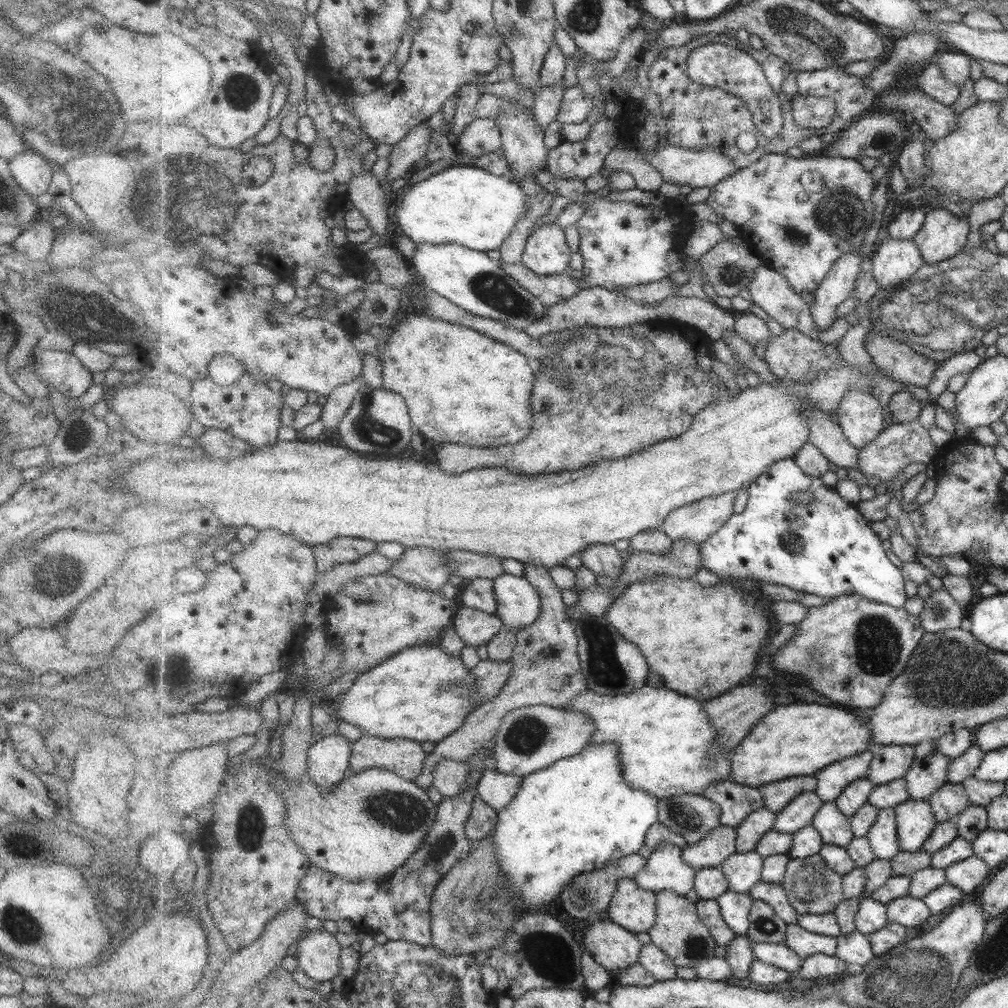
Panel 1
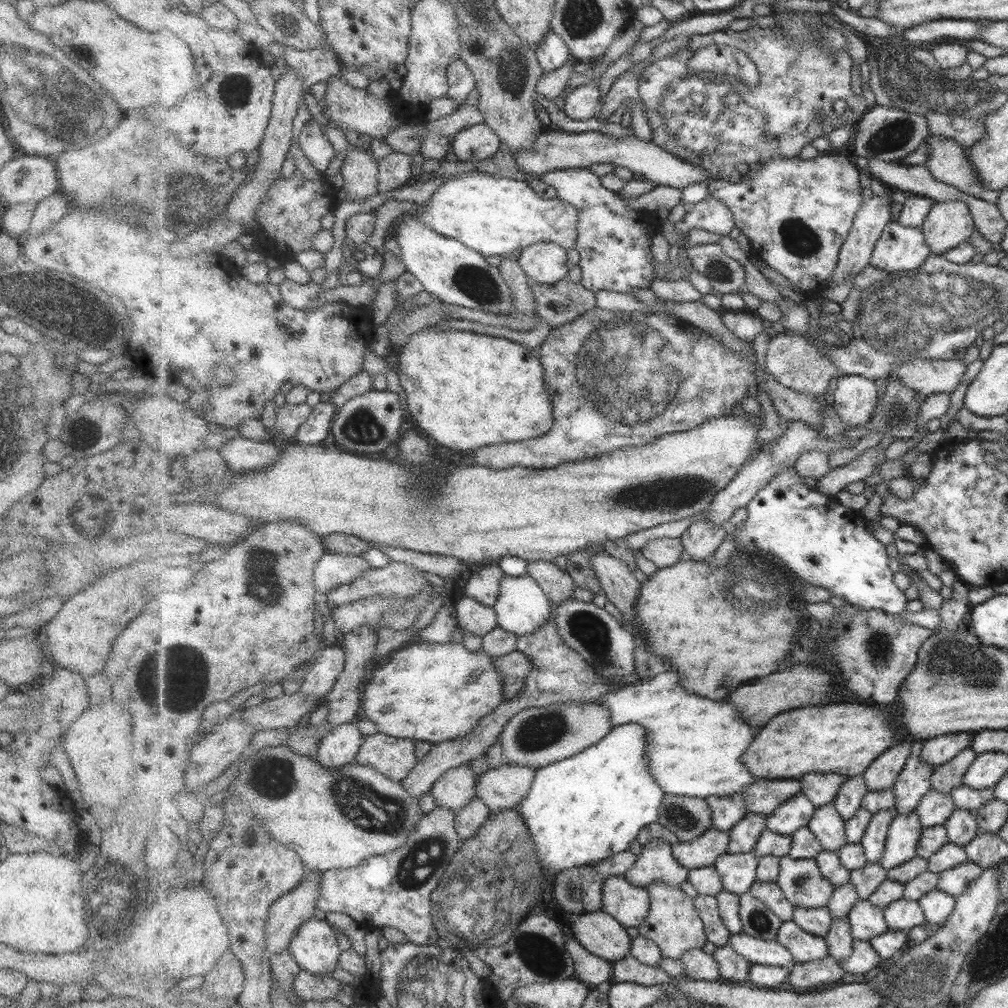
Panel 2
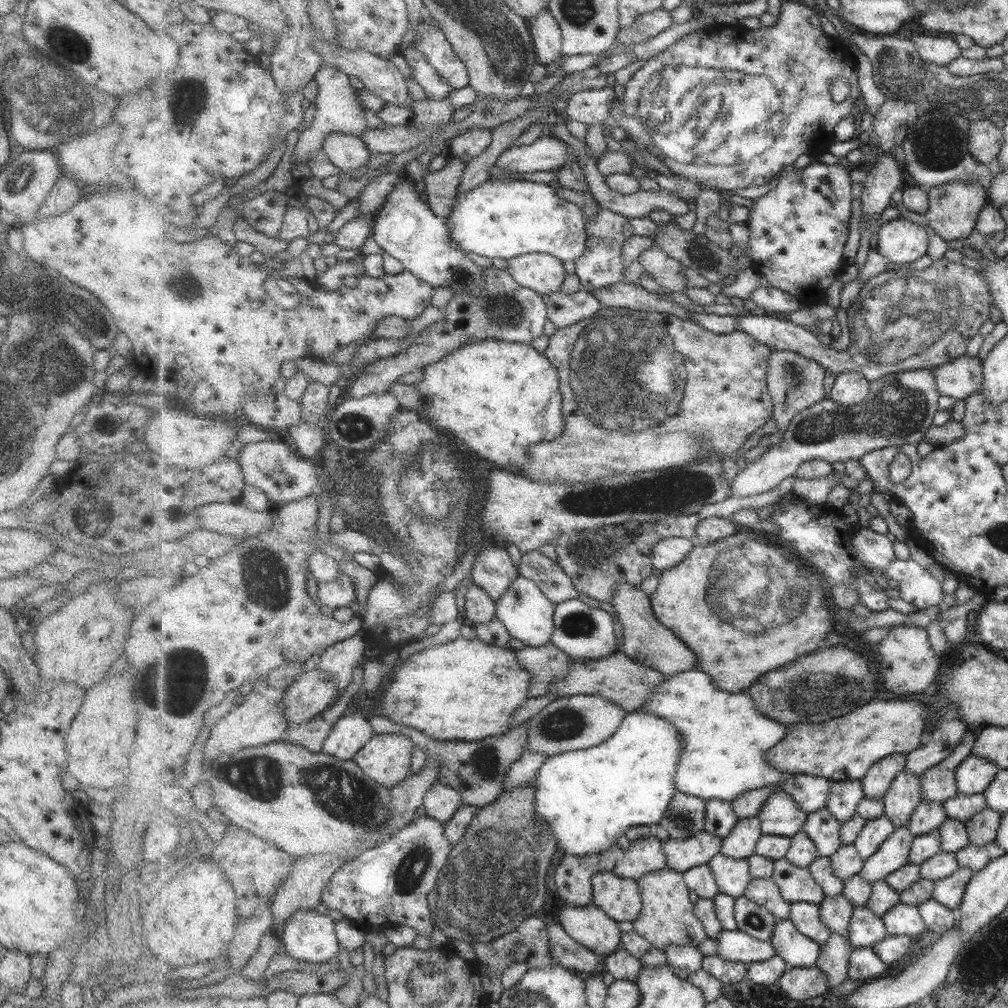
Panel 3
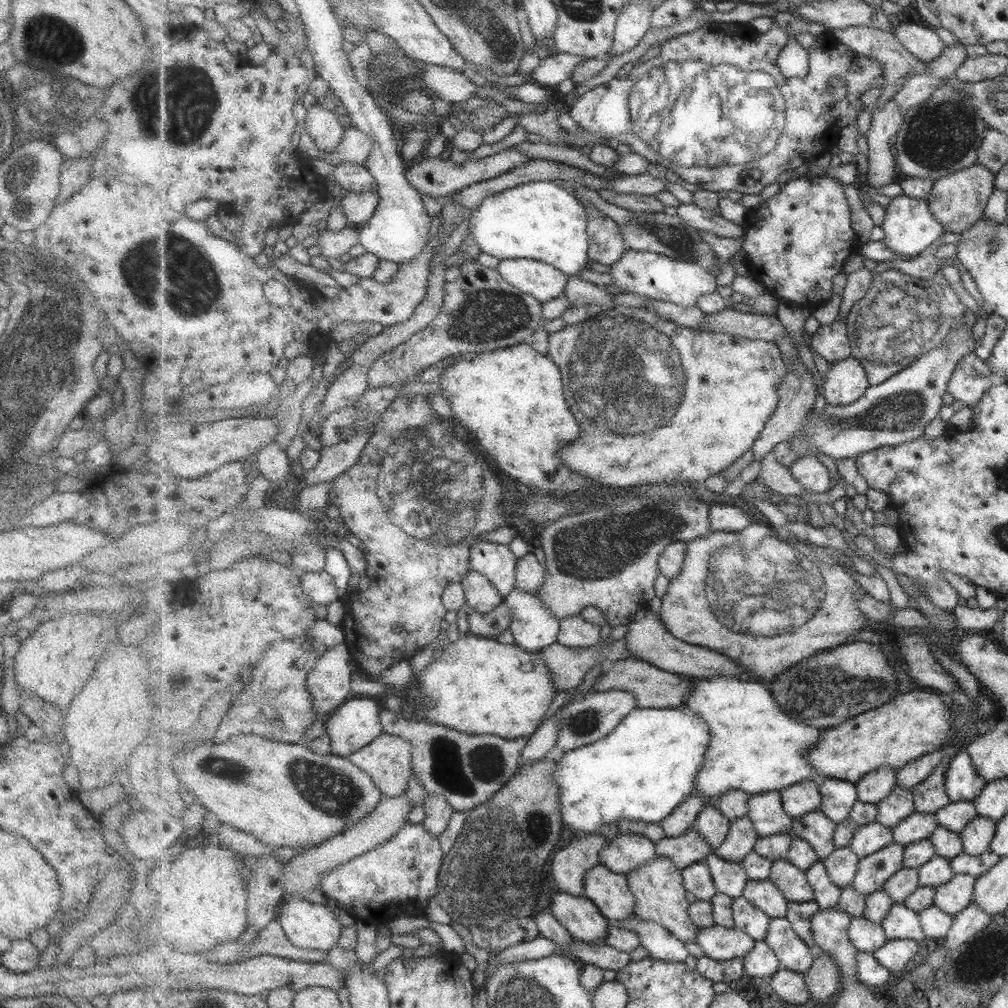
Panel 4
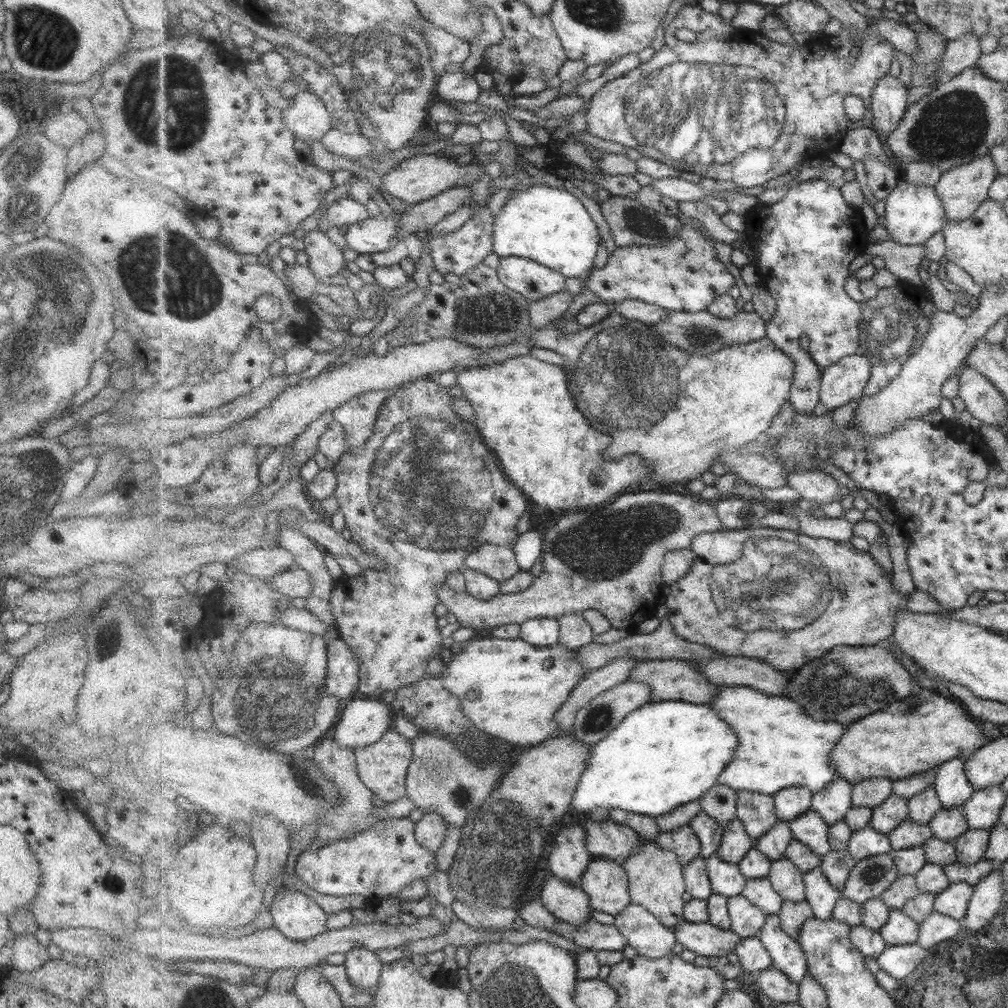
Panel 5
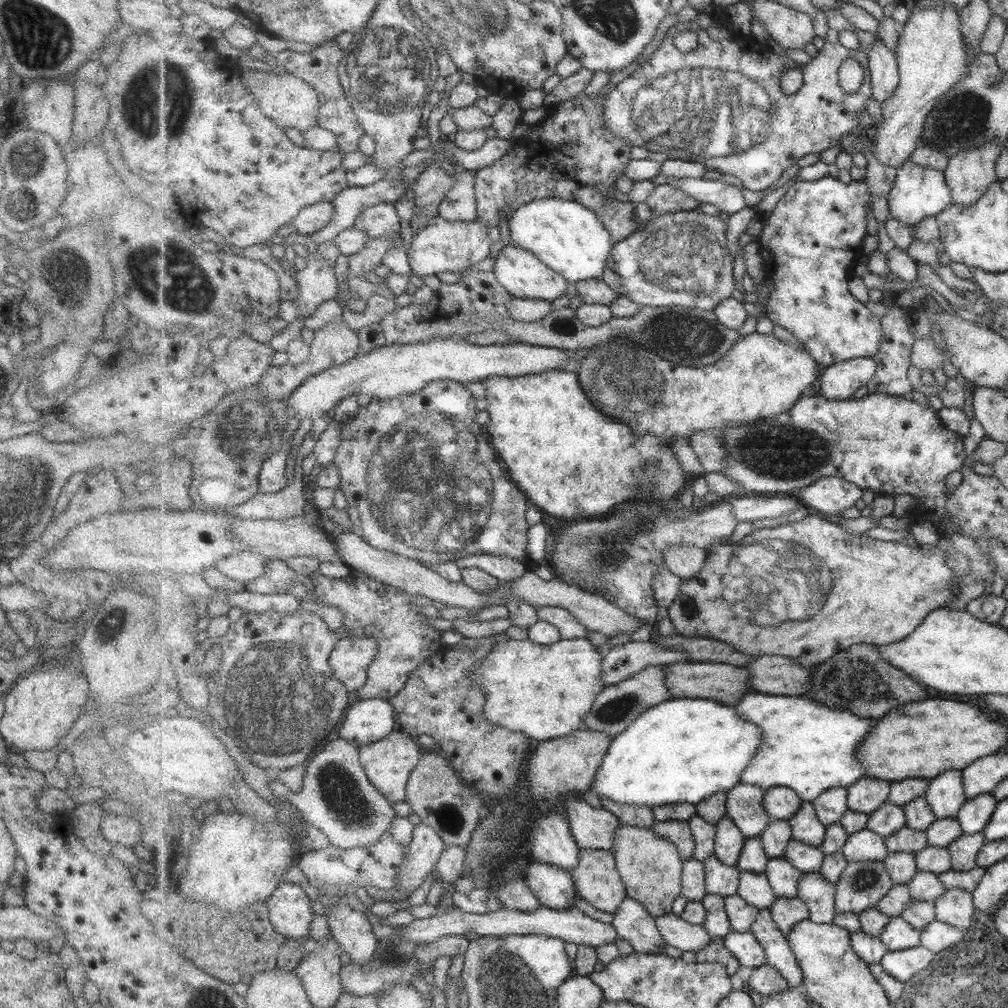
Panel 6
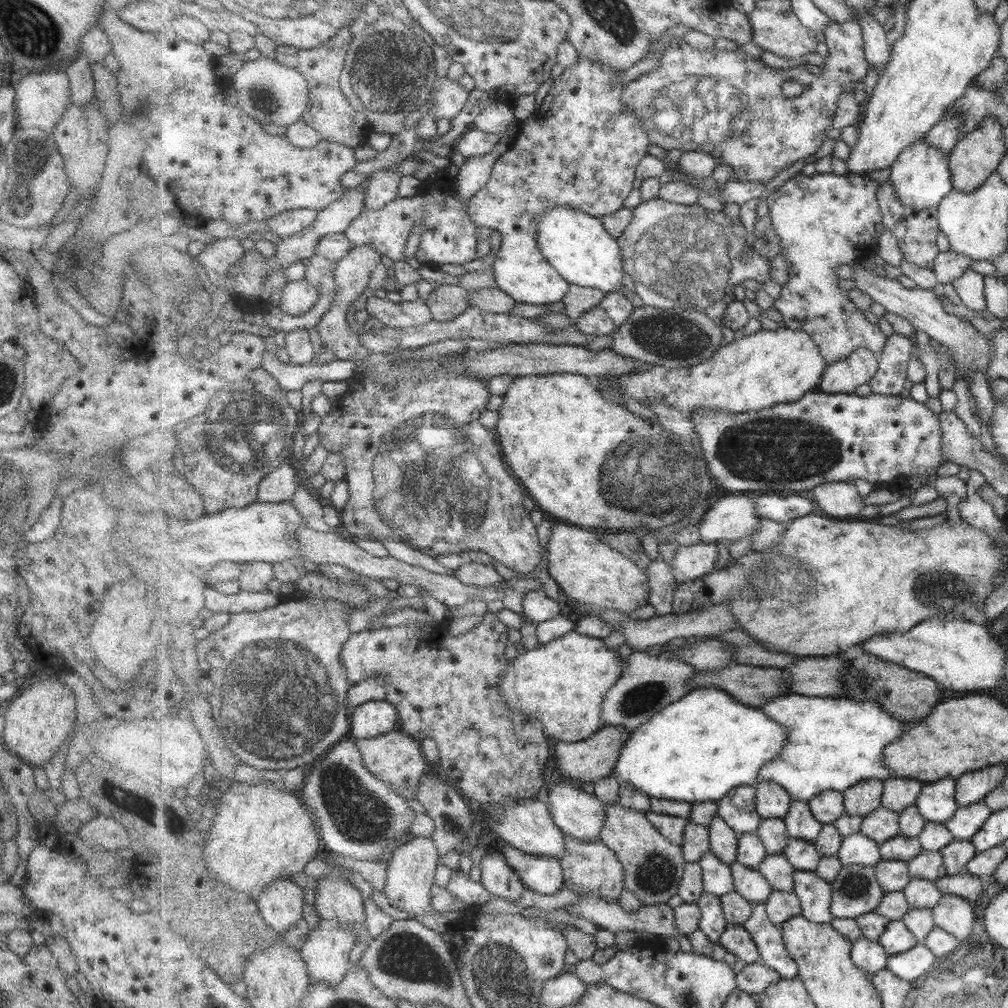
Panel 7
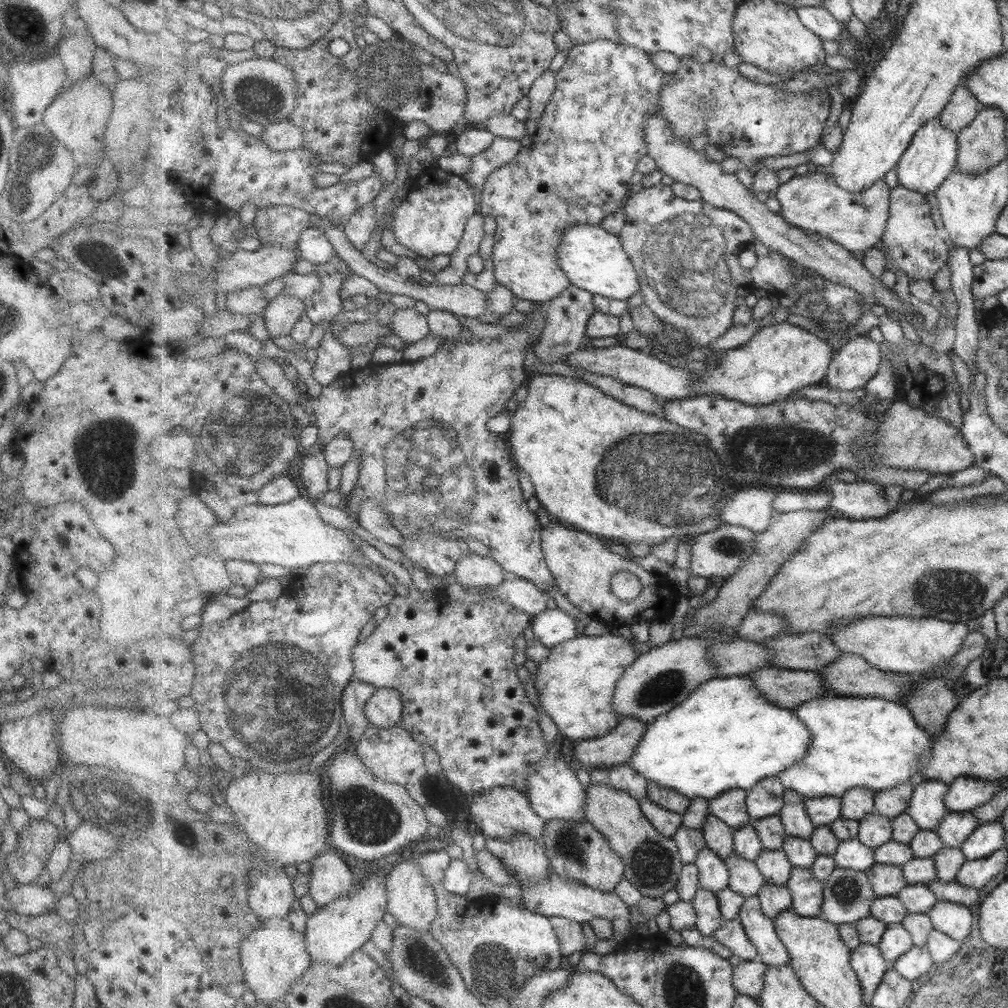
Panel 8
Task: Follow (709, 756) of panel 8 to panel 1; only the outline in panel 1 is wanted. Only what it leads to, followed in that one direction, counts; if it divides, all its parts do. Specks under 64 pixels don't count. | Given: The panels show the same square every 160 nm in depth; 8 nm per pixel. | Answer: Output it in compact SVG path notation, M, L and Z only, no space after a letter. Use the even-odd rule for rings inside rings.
M593 744L588 746L581 754L563 758L552 764L549 768L534 772L525 777L519 794L514 798L513 803L505 810L498 812L498 825L496 826L496 855L499 861L499 866L504 872L504 877L508 885L512 888L512 893L517 895L522 902L523 910L527 910L529 906L543 906L543 904L551 904L564 890L564 886L579 876L581 873L595 872L607 868L609 865L615 864L618 860L626 856L637 854L643 846L646 845L646 836L648 830L660 822L660 800L653 793L641 790L628 783L624 768L622 765L619 748L615 744Z

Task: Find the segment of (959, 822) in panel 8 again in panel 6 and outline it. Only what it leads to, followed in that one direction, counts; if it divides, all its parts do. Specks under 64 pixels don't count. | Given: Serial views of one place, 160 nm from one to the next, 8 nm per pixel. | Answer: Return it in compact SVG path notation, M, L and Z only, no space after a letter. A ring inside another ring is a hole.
M990 794L969 799L961 808L956 819L961 823L962 834L982 832L996 811L997 800Z

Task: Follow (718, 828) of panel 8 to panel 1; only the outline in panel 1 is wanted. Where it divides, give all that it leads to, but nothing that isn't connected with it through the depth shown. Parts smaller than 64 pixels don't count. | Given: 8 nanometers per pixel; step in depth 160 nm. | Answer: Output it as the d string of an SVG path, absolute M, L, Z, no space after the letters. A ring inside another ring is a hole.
M766 807L753 812L741 826L736 827L737 853L755 851L760 840L776 826L777 814Z

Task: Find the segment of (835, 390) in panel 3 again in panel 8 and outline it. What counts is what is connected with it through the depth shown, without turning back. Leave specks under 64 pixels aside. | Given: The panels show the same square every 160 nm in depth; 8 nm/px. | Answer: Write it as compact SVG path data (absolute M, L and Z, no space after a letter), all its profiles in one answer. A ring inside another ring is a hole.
M867 335L853 337L848 340L848 343L835 351L832 366L826 376L826 384L832 389L839 390L859 390L865 388L867 382L879 374L881 368L881 348L879 343L874 342Z

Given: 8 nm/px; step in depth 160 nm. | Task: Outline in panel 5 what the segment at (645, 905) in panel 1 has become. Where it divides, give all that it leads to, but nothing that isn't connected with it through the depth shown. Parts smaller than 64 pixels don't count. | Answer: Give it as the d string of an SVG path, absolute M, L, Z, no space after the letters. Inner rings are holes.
M593 856L583 876L581 887L588 893L593 909L611 914L613 917L623 912L632 903L628 873L622 864L611 859Z

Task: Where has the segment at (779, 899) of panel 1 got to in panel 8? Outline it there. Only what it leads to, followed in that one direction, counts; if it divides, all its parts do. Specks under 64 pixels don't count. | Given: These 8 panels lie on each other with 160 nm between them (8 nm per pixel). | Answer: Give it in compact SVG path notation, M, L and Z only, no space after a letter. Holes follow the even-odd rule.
M736 852L725 861L730 872L728 886L744 897L758 896L767 880L756 861L747 860Z

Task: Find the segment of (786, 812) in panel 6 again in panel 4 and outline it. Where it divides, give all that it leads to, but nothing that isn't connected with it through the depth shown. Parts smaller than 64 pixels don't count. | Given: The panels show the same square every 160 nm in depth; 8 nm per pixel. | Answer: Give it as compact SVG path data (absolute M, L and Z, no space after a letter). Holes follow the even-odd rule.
M803 780L782 791L785 812L794 819L818 811L824 800L824 795L820 791L820 781Z

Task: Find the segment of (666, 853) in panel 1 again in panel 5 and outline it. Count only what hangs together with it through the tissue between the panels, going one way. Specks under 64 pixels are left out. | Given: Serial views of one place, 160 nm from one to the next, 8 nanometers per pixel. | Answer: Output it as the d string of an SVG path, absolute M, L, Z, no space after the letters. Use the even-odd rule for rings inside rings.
M613 818L604 821L587 819L584 829L588 833L588 851L595 857L611 859L619 864L627 861L630 852L643 843L639 832Z

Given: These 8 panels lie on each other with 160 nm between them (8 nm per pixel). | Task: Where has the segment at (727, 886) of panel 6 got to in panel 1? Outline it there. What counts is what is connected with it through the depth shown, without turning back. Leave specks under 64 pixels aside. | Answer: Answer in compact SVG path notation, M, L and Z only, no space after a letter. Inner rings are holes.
M756 850L746 853L733 853L722 864L725 876L728 876L730 890L747 894L762 881L764 857Z

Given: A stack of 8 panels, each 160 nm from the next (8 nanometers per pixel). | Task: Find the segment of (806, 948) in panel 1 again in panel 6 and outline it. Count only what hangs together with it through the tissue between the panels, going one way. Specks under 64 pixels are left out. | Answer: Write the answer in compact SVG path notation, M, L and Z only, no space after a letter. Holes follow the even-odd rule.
M760 909L752 932L765 950L768 964L775 967L788 980L791 987L803 988L804 972L793 953L788 936L781 932L770 909Z

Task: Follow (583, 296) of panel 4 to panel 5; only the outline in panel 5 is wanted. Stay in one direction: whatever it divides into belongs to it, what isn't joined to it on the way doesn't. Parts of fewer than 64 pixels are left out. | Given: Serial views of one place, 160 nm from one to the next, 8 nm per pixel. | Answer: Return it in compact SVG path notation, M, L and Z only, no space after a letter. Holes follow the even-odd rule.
M563 291L531 303L532 329L543 329L552 326L553 320L558 320L571 306L573 296L568 291Z

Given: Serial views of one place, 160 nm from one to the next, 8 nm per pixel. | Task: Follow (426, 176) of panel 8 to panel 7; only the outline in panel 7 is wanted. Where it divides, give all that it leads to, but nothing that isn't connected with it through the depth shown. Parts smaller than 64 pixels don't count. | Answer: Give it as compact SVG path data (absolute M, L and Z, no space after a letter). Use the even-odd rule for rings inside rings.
M443 182L441 190L437 184L431 184L429 190L429 194L415 198L397 198L383 209L363 212L344 234L355 247L373 245L379 254L398 262L405 260L405 247L413 229L419 221L423 221L425 232L416 257L419 263L438 267L443 264L462 265L477 260L479 228L469 216L468 203L461 200L456 188L447 182Z

